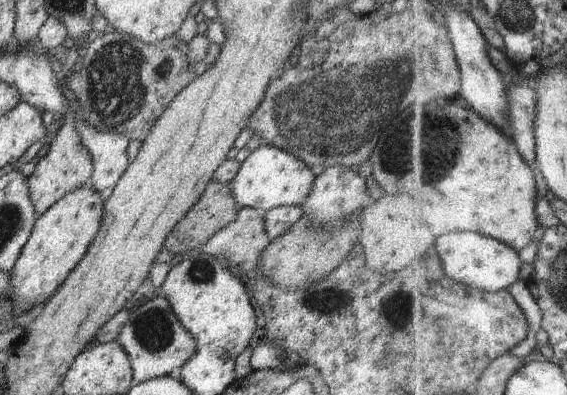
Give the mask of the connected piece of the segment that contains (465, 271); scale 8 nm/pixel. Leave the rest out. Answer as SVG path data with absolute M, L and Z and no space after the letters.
M456 231L452 235L444 235L438 241L438 249L446 261L448 273L472 287L491 292L510 290L522 277L524 261L520 253L510 244L504 243L495 237L474 231Z

